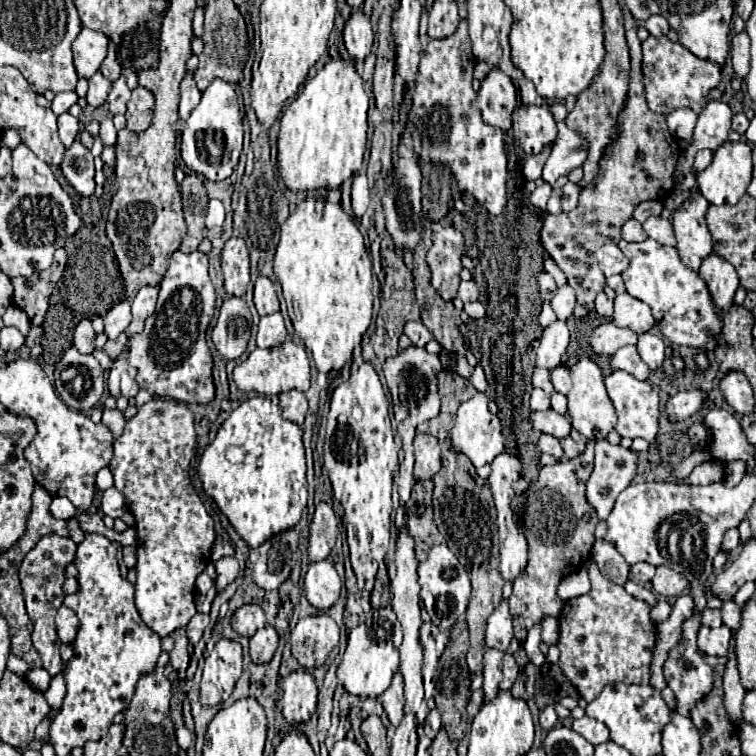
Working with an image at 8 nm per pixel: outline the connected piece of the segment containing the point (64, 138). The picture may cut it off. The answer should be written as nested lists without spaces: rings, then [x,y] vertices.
[[[65,112],[65,114],[61,114],[57,118],[57,126],[59,126],[59,138],[61,138],[61,142],[65,146],[71,146],[73,140],[77,138],[77,134],[79,134],[79,120],[73,118],[69,112]]]

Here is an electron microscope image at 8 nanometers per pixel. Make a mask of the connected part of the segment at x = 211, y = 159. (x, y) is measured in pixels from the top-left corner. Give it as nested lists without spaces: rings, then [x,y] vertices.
[[[215,78],[203,92],[199,106],[185,120],[181,132],[181,156],[185,164],[207,180],[225,180],[237,166],[243,144],[243,124],[239,116],[239,104],[235,90],[229,82]]]

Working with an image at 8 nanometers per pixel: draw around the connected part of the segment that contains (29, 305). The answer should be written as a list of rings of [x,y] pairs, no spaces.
[[[57,248],[51,268],[37,272],[29,278],[19,276],[19,278],[11,280],[13,288],[15,288],[13,304],[19,306],[29,316],[31,324],[37,324],[37,326],[43,324],[43,318],[45,318],[47,308],[49,308],[49,296],[63,274],[65,262],[67,262],[65,250]]]

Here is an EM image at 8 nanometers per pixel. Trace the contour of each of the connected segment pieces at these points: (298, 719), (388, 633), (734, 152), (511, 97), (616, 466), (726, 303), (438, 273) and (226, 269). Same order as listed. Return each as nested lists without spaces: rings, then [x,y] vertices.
[[[291,672],[287,678],[283,678],[281,690],[283,694],[279,698],[279,704],[285,722],[289,726],[299,726],[307,722],[313,716],[317,704],[317,686],[311,672]]]
[[[391,606],[373,610],[373,618],[359,624],[349,632],[347,650],[343,654],[343,660],[337,668],[337,678],[345,686],[347,692],[357,696],[379,696],[383,690],[387,690],[393,674],[399,668],[399,646],[401,646],[401,624],[397,622],[397,616],[393,614]]]
[[[743,140],[725,142],[713,162],[697,174],[697,186],[711,204],[737,204],[751,182],[751,146]]]
[[[493,68],[487,74],[487,78],[481,82],[475,106],[479,108],[485,124],[497,126],[501,130],[509,130],[511,112],[519,106],[517,88],[513,86],[507,74]]]
[[[609,440],[595,444],[595,468],[587,480],[587,502],[595,508],[597,518],[605,520],[615,498],[637,476],[637,454],[623,446],[613,446]]]
[[[711,254],[701,264],[699,276],[707,284],[707,290],[713,298],[715,308],[717,308],[717,316],[723,318],[727,314],[727,310],[731,308],[735,290],[739,286],[739,276],[737,276],[733,264],[725,262],[723,258],[719,258],[715,254]]]
[[[435,222],[431,230],[433,246],[427,252],[427,264],[433,274],[431,284],[441,294],[443,300],[453,300],[457,296],[457,288],[461,282],[459,272],[463,270],[461,266],[461,256],[465,252],[463,234],[453,226],[441,226],[439,222]]]
[[[243,238],[227,240],[221,256],[225,290],[231,296],[243,296],[249,286],[249,252]]]

